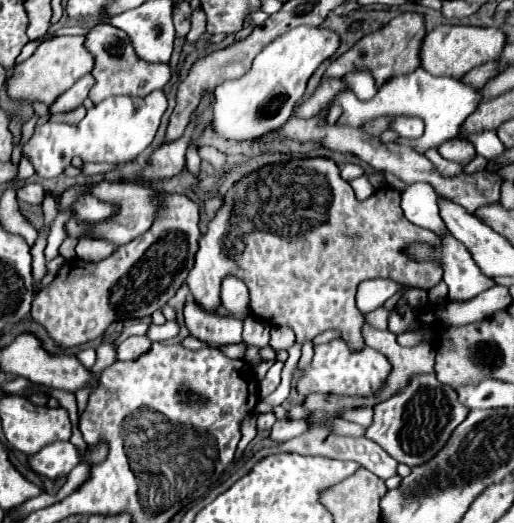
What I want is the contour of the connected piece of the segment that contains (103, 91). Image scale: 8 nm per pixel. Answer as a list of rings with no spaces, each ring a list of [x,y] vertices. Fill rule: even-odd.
[[[101,22],[93,28],[89,28],[89,32],[85,34],[85,48],[93,54],[95,66],[93,66],[93,78],[95,78],[95,86],[91,88],[89,98],[93,100],[93,104],[99,104],[101,100],[109,98],[109,96],[137,96],[143,98],[147,94],[151,94],[153,90],[163,90],[167,86],[167,82],[171,80],[171,64],[169,62],[143,62],[137,54],[135,48],[131,46],[131,40],[127,38],[127,34],[123,34],[123,30]]]

